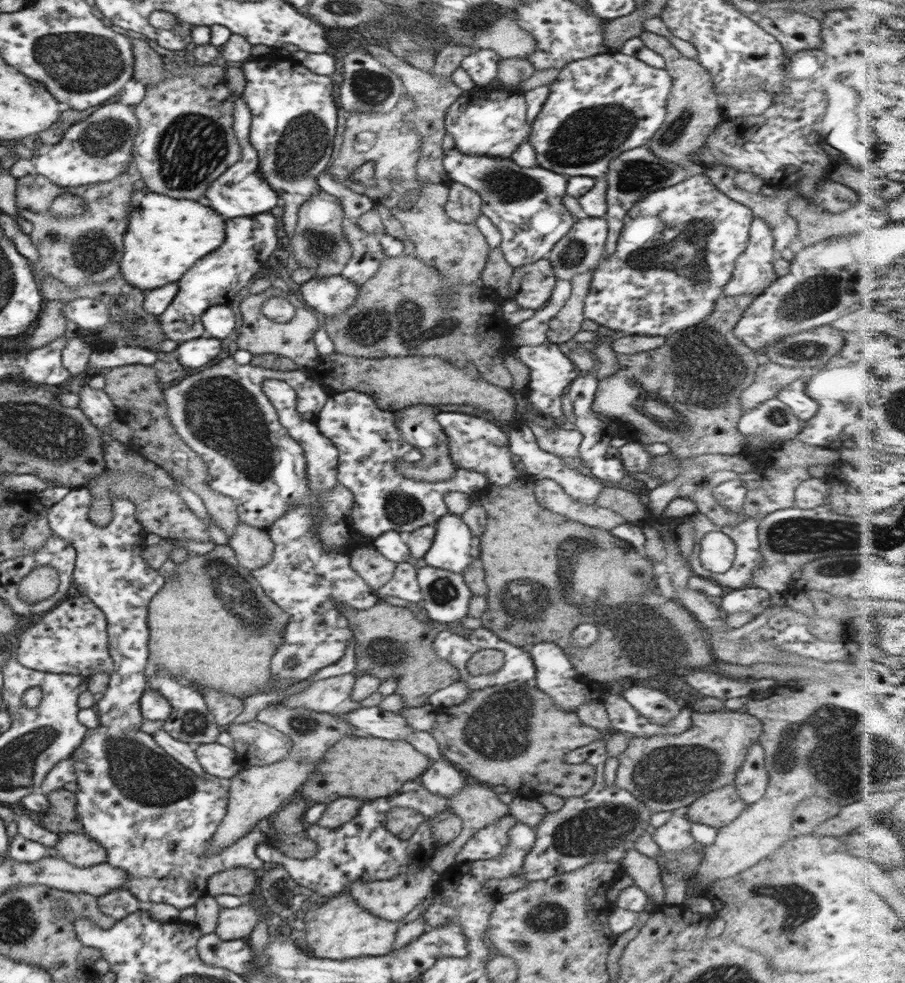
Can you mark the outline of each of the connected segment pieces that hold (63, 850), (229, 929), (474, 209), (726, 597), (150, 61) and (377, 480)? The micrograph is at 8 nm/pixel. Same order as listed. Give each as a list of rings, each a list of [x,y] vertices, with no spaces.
[[[68,832],[58,837],[53,848],[58,856],[75,867],[89,867],[105,863],[106,851],[99,843],[84,834]]]
[[[245,904],[233,908],[221,906],[219,914],[217,914],[217,926],[214,934],[224,941],[246,940],[259,922],[259,914],[253,912],[253,910],[252,906]]]
[[[450,182],[447,187],[448,195],[444,204],[446,215],[458,223],[473,223],[480,215],[480,196],[464,184]]]
[[[755,586],[725,590],[715,602],[726,615],[748,612],[748,614],[755,614],[756,616],[763,612],[765,607],[771,605],[769,593]]]
[[[130,40],[133,55],[132,78],[145,84],[153,84],[164,79],[168,68],[161,56],[147,45],[147,41]]]
[[[350,389],[339,393],[328,393],[325,405],[319,410],[314,424],[319,433],[331,441],[337,449],[336,481],[353,495],[351,524],[354,525],[354,530],[361,540],[372,540],[387,531],[397,531],[406,535],[416,528],[434,524],[448,513],[442,499],[445,493],[474,494],[487,487],[484,474],[459,468],[454,470],[454,475],[450,479],[444,481],[413,480],[402,476],[402,473],[398,472],[398,464],[418,462],[422,455],[399,435],[399,430],[394,425],[393,414],[385,409],[376,408],[371,396],[365,393]]]

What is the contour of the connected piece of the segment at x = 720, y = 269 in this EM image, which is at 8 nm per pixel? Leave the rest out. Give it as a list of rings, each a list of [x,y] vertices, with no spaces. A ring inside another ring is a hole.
[[[703,174],[646,194],[627,212],[613,254],[598,261],[582,304],[582,316],[627,335],[669,336],[701,322],[713,310],[722,286],[730,279],[735,259],[747,244],[751,209],[725,197]],[[659,252],[659,264],[667,268],[643,268],[649,256]]]

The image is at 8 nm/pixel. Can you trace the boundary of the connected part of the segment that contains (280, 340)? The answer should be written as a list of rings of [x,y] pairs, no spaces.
[[[268,287],[261,293],[250,294],[241,299],[239,303],[239,312],[241,313],[241,327],[236,332],[237,339],[235,344],[238,349],[247,350],[252,356],[256,354],[277,354],[285,356],[292,360],[297,370],[306,372],[309,368],[315,366],[316,360],[319,358],[316,348],[314,347],[312,338],[317,327],[317,318],[311,307],[305,303],[300,302],[299,299],[293,300],[294,315],[293,317],[283,323],[273,322],[267,319],[259,308],[265,300],[269,300],[271,296],[283,297],[285,292],[278,287]]]

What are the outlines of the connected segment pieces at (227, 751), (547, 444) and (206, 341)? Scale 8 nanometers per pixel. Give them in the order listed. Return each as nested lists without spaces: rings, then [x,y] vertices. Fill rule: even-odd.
[[[215,741],[195,746],[194,753],[199,766],[210,777],[230,779],[243,767],[233,749]]]
[[[534,420],[528,421],[539,451],[548,451],[559,458],[581,458],[579,444],[582,438],[577,429],[563,430],[553,427],[548,430],[547,427],[536,424]]]
[[[199,337],[181,342],[174,352],[177,352],[176,357],[181,366],[193,369],[213,360],[219,354],[219,350],[219,339]]]

